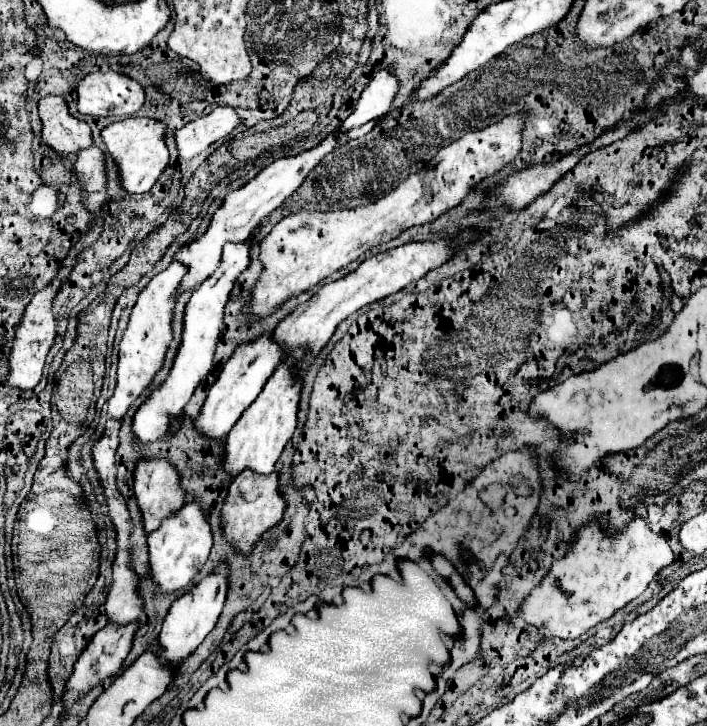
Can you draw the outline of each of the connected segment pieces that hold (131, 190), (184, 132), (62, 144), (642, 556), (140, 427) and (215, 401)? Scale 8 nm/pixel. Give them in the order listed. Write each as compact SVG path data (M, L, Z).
M127 117L115 121L101 131L107 153L117 165L117 175L121 179L121 189L125 195L143 195L149 193L169 161L169 151L163 141L165 125L149 117Z
M217 107L209 115L199 117L175 131L175 141L181 159L193 159L203 153L211 143L229 135L241 123L231 107Z
M43 97L39 101L39 117L43 123L41 143L49 149L69 155L91 145L89 125L71 117L63 97Z
M635 515L623 529L607 533L597 517L575 527L573 541L563 557L553 561L551 571L519 605L519 617L537 627L545 637L577 639L587 629L609 619L629 601L639 597L653 575L673 561L667 541L655 533L643 517Z
M247 243L225 245L219 269L213 273L213 277L209 277L203 285L199 285L193 291L191 299L189 299L189 303L185 307L183 337L181 337L181 343L177 347L177 353L175 353L175 359L173 359L173 367L171 367L165 383L161 387L157 387L139 405L139 409L133 415L131 437L137 439L139 445L157 443L169 433L171 425L177 421L177 417L183 413L183 407L191 399L195 387L211 371L211 367L213 367L213 353L215 353L215 345L219 341L219 331L221 331L221 325L223 325L223 309L225 309L225 303L227 303L229 291L231 291L233 283L237 281L237 277L243 273L243 269L247 269L247 265L249 265L249 245Z
M265 335L249 345L239 345L237 351L233 353L233 357L229 359L229 363L225 363L225 367L221 369L217 381L209 389L205 405L193 423L197 433L201 437L205 437L207 441L223 439L225 433L229 433L229 429L233 429L233 425L237 423L241 413L257 399L257 393L261 393L265 381L273 375L273 369L277 369L281 359L283 359L281 345L277 345L271 335Z

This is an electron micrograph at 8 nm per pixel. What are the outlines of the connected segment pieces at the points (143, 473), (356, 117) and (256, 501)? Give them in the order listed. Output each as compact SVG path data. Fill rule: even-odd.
M143 459L137 469L135 469L135 499L137 499L137 507L141 511L143 517L143 531L145 537L149 537L155 529L159 529L163 525L163 521L167 517L171 517L177 509L183 507L183 489L179 487L179 475L177 471L161 459Z
M379 71L371 79L367 89L361 93L361 99L359 99L355 111L339 125L339 129L353 129L375 117L389 113L397 89L399 89L397 79L389 71Z
M273 471L269 477L257 477L257 473L241 473L237 481L233 481L227 489L227 497L221 505L221 529L227 543L249 557L255 549L255 545L261 541L263 533L267 533L277 521L281 521L281 515L285 511L283 497L277 493L277 471Z

